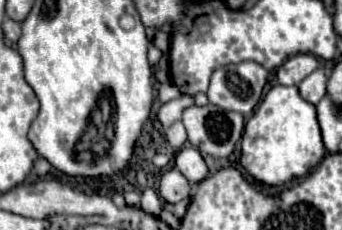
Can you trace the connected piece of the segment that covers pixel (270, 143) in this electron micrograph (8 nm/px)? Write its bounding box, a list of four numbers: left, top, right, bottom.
[242,85,326,185]

